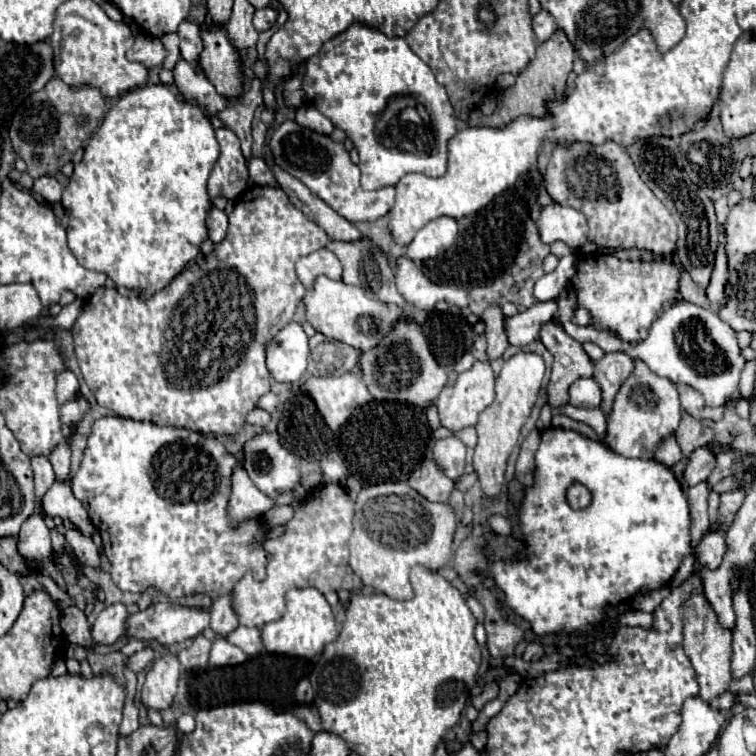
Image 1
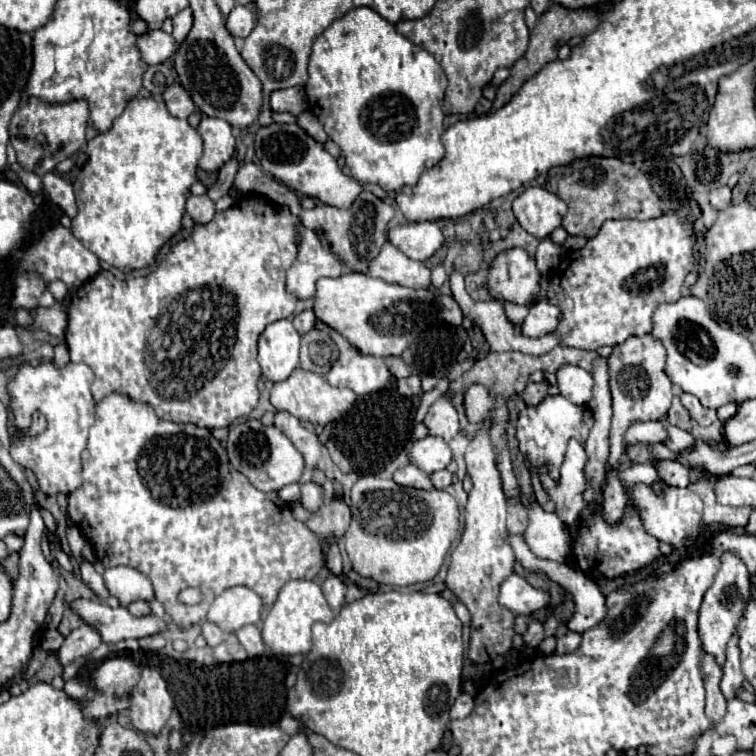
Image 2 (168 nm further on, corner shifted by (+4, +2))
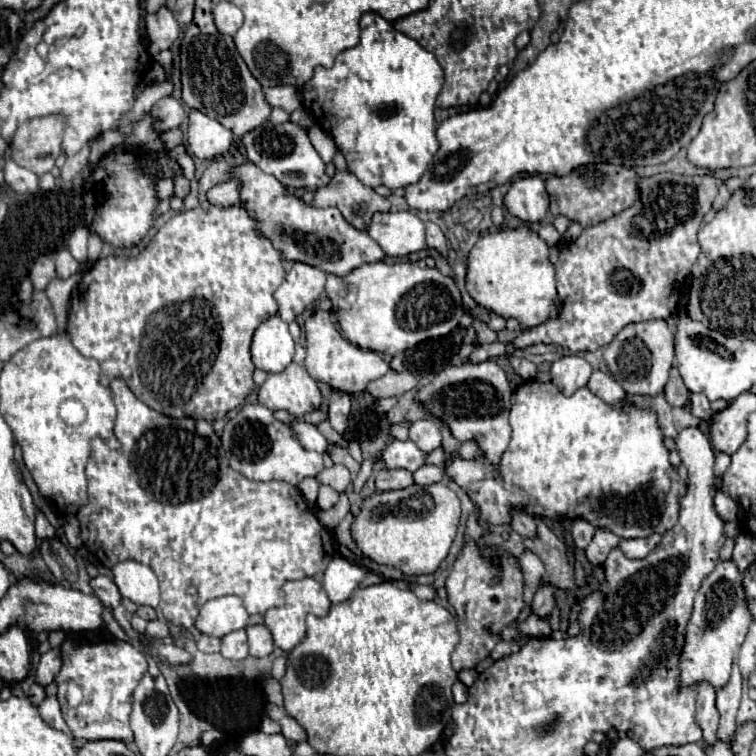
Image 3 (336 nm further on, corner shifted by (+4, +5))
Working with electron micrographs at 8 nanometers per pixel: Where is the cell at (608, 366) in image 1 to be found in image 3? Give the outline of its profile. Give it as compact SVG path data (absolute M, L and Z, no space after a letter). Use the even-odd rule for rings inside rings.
M573 520L571 534L573 534L573 540L575 540L577 548L587 548L593 534L595 534L595 528L587 520Z

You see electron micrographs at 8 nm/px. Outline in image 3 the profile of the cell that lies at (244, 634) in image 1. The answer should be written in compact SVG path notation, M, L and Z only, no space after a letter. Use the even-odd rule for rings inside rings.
M247 626L247 636L251 656L269 656L275 650L271 632L265 626Z

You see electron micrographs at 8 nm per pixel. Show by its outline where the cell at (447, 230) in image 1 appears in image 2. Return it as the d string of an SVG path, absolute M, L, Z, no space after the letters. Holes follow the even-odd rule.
M435 221L407 223L389 231L389 243L403 251L409 259L427 261L445 243L445 235Z

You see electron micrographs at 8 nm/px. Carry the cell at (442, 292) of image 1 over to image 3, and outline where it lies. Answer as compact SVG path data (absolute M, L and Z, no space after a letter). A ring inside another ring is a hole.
M247 162L231 170L231 178L241 184L239 206L253 216L257 224L257 234L265 236L273 248L277 248L281 260L313 264L327 274L347 276L353 268L361 264L383 260L383 250L367 232L353 228L337 208L315 208L305 204L301 198L293 196L279 180L261 172L255 164Z

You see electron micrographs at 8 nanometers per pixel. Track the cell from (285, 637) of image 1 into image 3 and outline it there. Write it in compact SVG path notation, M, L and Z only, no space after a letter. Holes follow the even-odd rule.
M301 578L301 580L285 582L283 590L285 590L285 604L267 610L265 626L271 630L275 644L281 650L291 652L305 636L305 618L307 618L307 614L325 616L329 612L329 608L331 608L331 600L329 600L327 592L323 590L323 586L317 580L313 580L313 578Z

